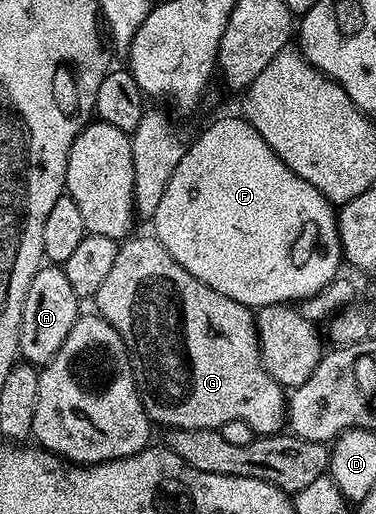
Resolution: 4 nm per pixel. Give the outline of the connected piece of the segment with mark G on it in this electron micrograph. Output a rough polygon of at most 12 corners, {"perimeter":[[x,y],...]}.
{"perimeter":[[131,236],[92,299],[166,429],[274,435],[247,307]]}

